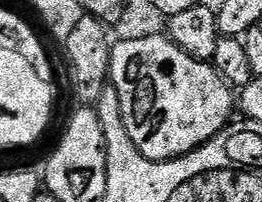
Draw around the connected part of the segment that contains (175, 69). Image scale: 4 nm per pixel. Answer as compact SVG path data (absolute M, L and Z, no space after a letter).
M164 34L142 37L139 41L114 42L109 53L109 77L111 87L117 90L114 91L115 97L121 106L123 125L131 141L135 141L143 157L160 163L190 155L196 147L202 147L229 126L235 115L234 88L225 82L212 62L204 63L191 57Z

